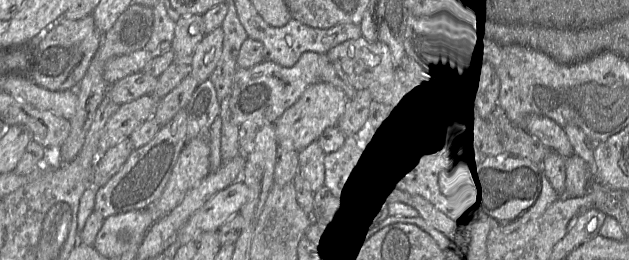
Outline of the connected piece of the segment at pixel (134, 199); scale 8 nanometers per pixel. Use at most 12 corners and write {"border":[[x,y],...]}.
{"border":[[181,109],[97,188],[104,218],[162,194],[186,144]]}

